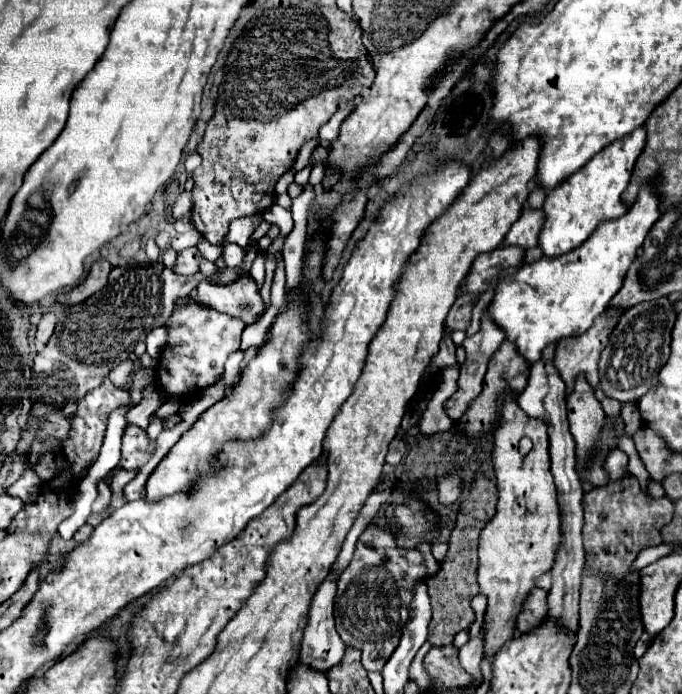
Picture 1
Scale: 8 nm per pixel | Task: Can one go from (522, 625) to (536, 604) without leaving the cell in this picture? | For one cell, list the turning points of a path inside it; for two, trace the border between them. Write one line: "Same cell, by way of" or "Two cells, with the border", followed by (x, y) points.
Same cell, by way of (534, 621)

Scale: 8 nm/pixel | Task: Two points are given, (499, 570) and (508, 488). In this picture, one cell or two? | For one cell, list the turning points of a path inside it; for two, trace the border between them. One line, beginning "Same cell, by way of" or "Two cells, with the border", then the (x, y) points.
Same cell, by way of (506, 529)

